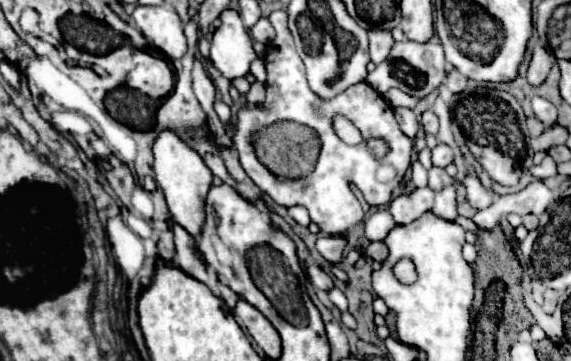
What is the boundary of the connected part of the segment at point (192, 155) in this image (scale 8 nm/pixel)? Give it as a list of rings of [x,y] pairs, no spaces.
[[[160,130],[152,150],[154,150],[156,184],[162,188],[166,196],[170,214],[174,222],[184,226],[196,240],[204,222],[204,200],[206,200],[208,188],[212,186],[212,172],[204,164],[202,156],[188,142],[178,138],[178,134],[172,130]]]

